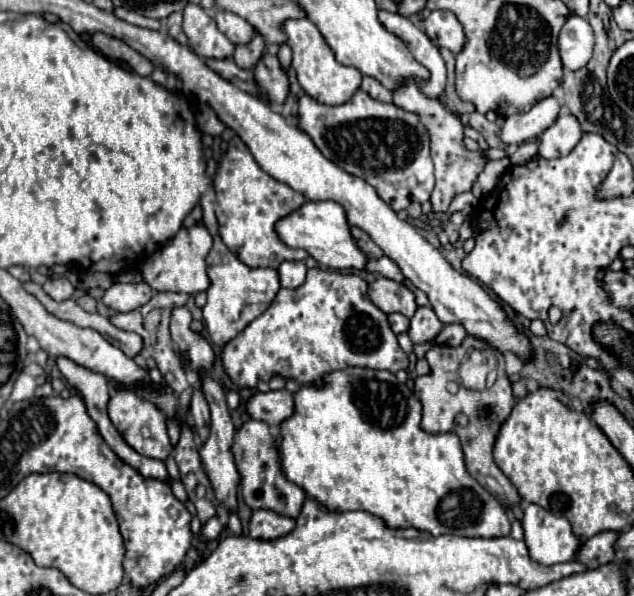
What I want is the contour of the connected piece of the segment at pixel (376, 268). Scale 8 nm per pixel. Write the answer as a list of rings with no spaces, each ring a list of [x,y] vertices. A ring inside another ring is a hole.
[[[380,257],[380,259],[370,259],[366,263],[366,269],[370,273],[378,273],[382,277],[388,277],[388,279],[394,279],[394,281],[402,281],[404,275],[400,273],[398,265],[394,261],[390,261],[388,257]]]

